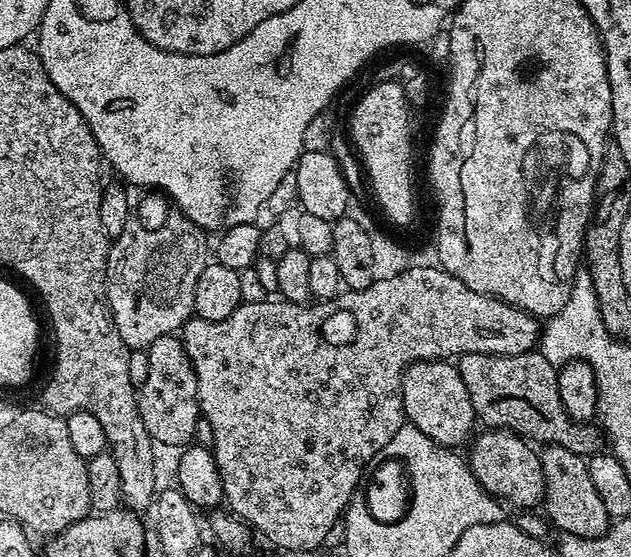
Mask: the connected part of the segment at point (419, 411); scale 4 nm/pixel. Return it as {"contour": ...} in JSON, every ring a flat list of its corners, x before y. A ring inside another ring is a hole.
{"contour":[[446,359,415,361,403,371,401,394,406,423,421,430,421,434,452,450,458,449,458,444,468,443,477,417,473,402,469,402,469,390,465,390,465,382,461,382,461,374,454,363]]}

